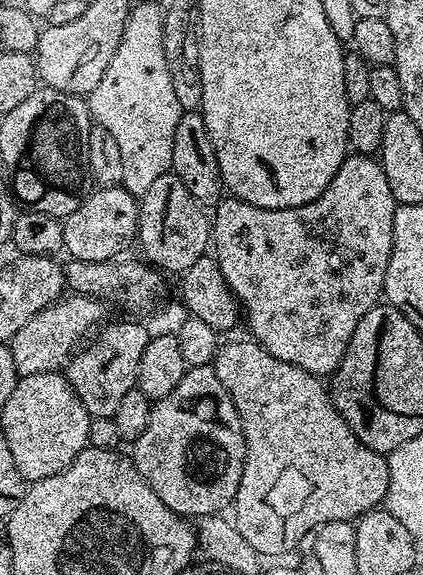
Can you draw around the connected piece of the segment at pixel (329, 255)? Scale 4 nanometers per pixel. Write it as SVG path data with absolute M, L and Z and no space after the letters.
M358 152L345 156L342 167L318 199L293 209L263 209L225 196L215 206L210 221L210 245L224 281L242 310L243 320L248 320L251 340L270 351L274 359L294 363L294 367L302 367L321 379L335 373L348 350L354 327L358 327L358 319L378 304L384 292L396 206L379 160Z

